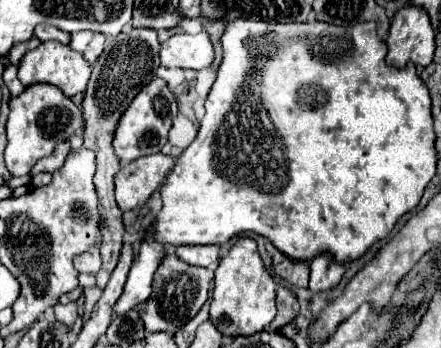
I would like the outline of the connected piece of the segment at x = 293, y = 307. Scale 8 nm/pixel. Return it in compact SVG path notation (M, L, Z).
M279 286L277 288L277 316L275 320L269 324L271 330L279 330L281 326L285 326L287 322L291 322L295 316L299 314L299 302L295 298L295 294L285 288L285 286Z

